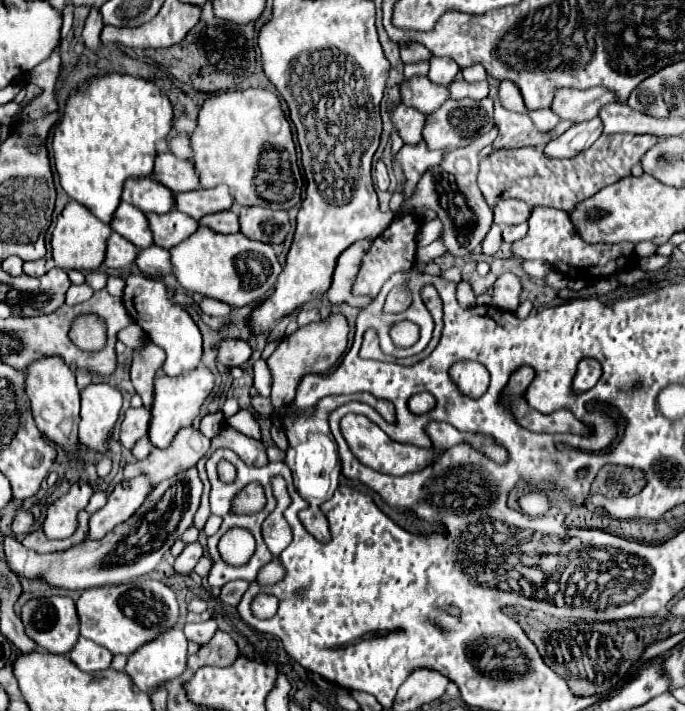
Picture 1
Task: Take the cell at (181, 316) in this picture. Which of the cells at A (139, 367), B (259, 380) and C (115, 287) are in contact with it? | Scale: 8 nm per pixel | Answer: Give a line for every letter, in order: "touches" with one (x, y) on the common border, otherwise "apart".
A: touches (159, 346)
B: apart
C: touches (124, 287)

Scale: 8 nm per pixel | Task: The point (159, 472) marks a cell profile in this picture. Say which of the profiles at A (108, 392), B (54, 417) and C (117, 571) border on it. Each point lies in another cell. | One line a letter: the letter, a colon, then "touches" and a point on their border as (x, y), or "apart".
A: apart
B: apart
C: touches (173, 475)

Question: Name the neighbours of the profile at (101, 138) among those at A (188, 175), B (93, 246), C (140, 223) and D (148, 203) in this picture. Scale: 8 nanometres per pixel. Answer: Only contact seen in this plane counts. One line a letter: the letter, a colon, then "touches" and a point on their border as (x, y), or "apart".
A: touches (153, 166)
B: touches (90, 211)
C: touches (114, 213)
D: touches (127, 180)

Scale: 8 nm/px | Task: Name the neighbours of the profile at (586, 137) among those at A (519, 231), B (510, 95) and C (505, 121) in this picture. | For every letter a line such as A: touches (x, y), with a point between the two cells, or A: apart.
A: apart
B: apart
C: touches (557, 135)

